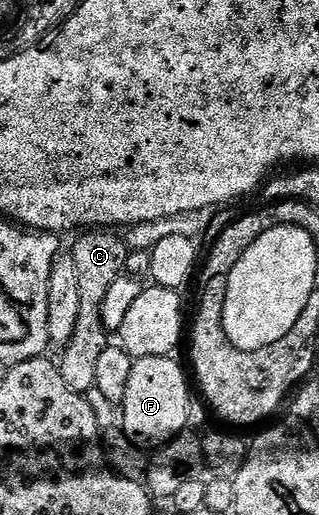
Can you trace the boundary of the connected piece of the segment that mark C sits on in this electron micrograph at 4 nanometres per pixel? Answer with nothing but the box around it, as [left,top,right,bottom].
[60,230,130,394]

